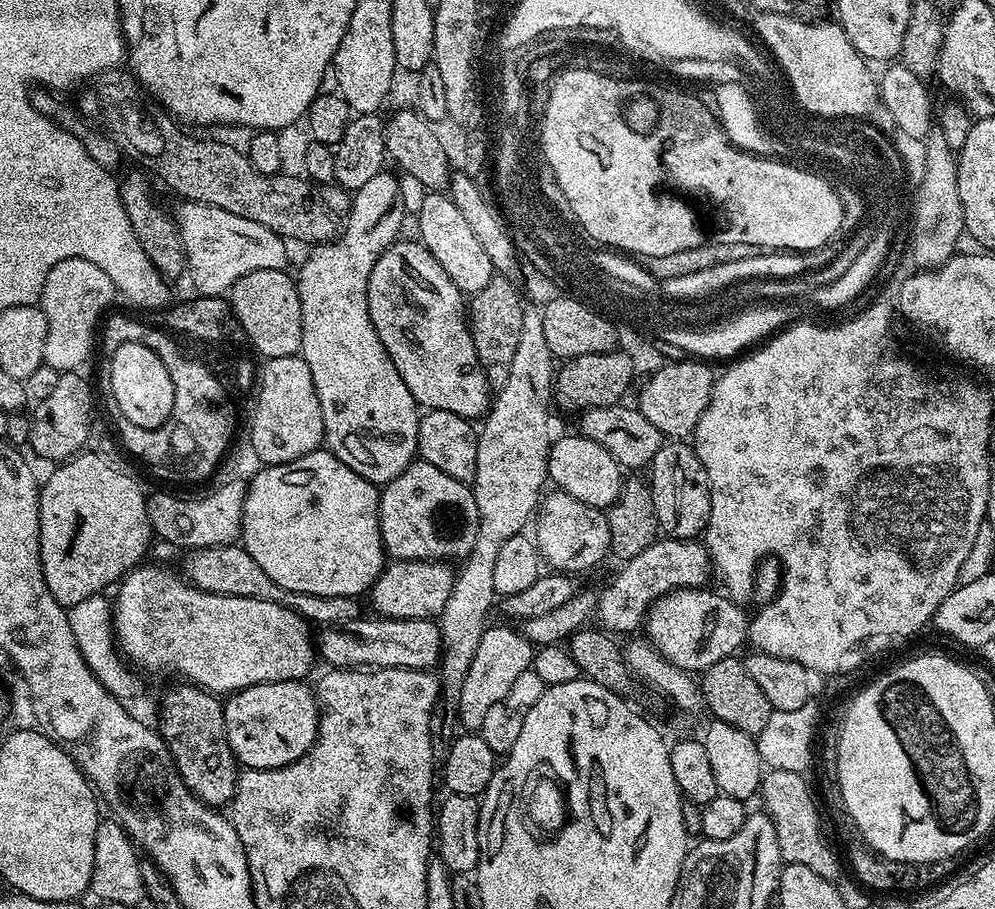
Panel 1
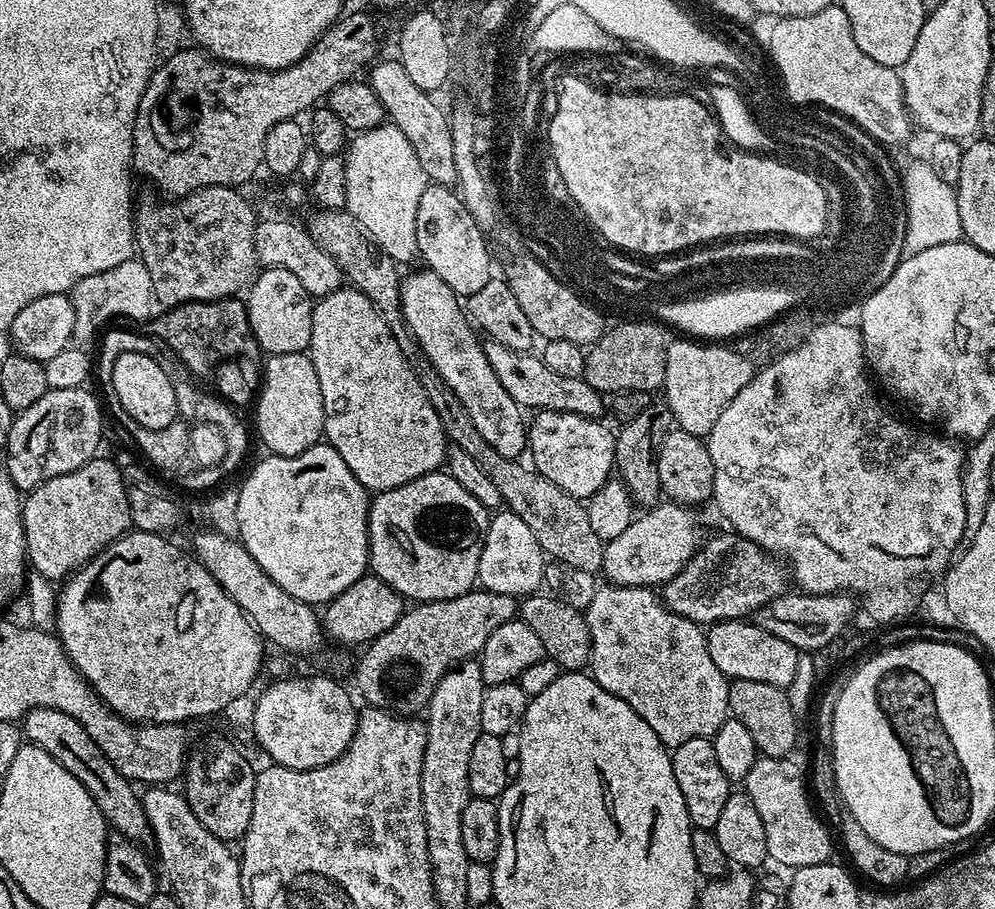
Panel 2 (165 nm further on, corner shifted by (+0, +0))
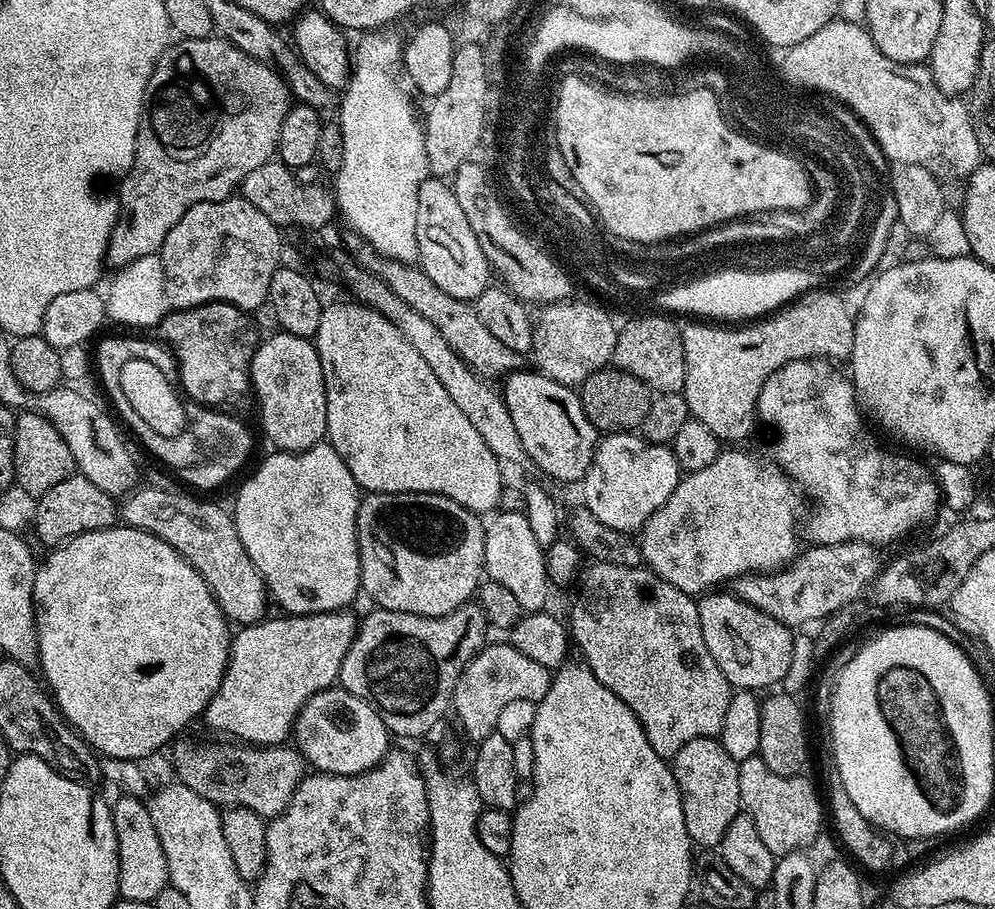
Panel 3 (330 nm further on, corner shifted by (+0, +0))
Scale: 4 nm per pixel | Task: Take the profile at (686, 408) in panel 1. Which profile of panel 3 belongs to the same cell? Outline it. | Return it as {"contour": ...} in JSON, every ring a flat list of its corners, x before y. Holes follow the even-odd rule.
{"contour":[[813,290,783,310,743,326,721,326,716,322,688,322,692,323,688,325,685,323,680,330,682,350,686,354,686,378,682,395,688,407,689,417,714,430,714,434,722,442,744,440,751,434,752,427,757,427,756,403,764,383,770,378,770,374,778,371,783,364,788,364,791,360,813,358,827,358,832,362,847,361,852,354,856,329,853,309,851,312,844,305,843,298,835,296,835,291,820,291]]}

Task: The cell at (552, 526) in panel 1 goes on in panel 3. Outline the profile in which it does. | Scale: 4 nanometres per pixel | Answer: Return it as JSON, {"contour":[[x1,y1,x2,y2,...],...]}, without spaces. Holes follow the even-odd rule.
{"contour":[[635,431,613,432,605,435,596,445,592,464,582,481,582,487,584,487,582,504,583,507,593,512,598,522,604,522,606,526,612,527,615,531,636,534,644,527,647,520,664,505,666,498,670,498,670,494,674,494,681,478,680,463,669,445,651,444,649,440,645,440]]}

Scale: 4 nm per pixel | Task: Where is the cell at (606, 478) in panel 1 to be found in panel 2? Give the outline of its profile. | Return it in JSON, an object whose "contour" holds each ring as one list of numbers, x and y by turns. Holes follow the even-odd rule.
{"contour":[[540,410,533,416,536,417,533,420,531,417,526,428,527,451,530,456,532,452,531,467,549,479,554,486,560,487,566,494,576,497,581,502,587,501,613,475,616,466,616,432,608,429,606,425,600,424,604,422,599,419,591,420,578,414]]}

